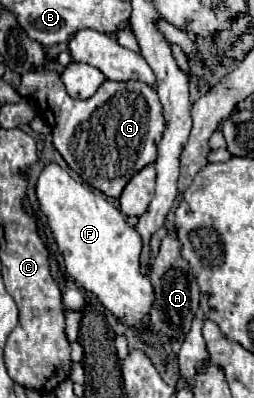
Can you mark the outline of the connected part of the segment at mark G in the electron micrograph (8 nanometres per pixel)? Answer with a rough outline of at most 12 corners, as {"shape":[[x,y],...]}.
{"shape":[[60,74],[16,92],[50,120],[54,146],[92,188],[120,196],[156,160],[156,90],[106,80],[68,95]]}

